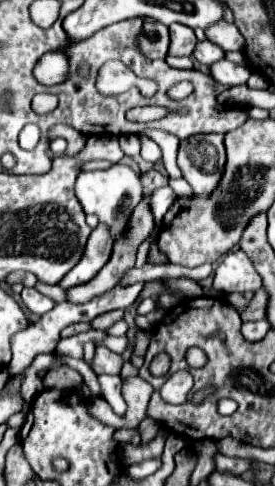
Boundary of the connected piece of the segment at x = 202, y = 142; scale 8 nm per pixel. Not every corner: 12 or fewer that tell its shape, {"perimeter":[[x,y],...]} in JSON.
{"perimeter":[[224,137],[180,141],[178,167],[196,195],[210,195],[226,163]]}

